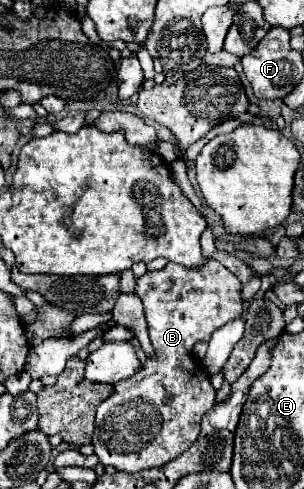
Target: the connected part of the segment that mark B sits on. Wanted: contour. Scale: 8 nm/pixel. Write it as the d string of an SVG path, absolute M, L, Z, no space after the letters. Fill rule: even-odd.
M208 261L208 265L204 265L204 269L198 271L184 269L176 263L168 263L164 269L148 271L146 275L136 279L136 293L140 295L146 309L154 355L146 357L146 363L142 363L132 377L114 383L114 393L96 409L92 445L102 465L112 465L114 469L126 473L160 467L178 457L196 441L200 433L200 419L206 411L212 409L216 391L210 385L210 377L206 375L206 371L194 363L192 349L194 343L208 341L212 331L242 315L240 289L240 279L216 261Z

